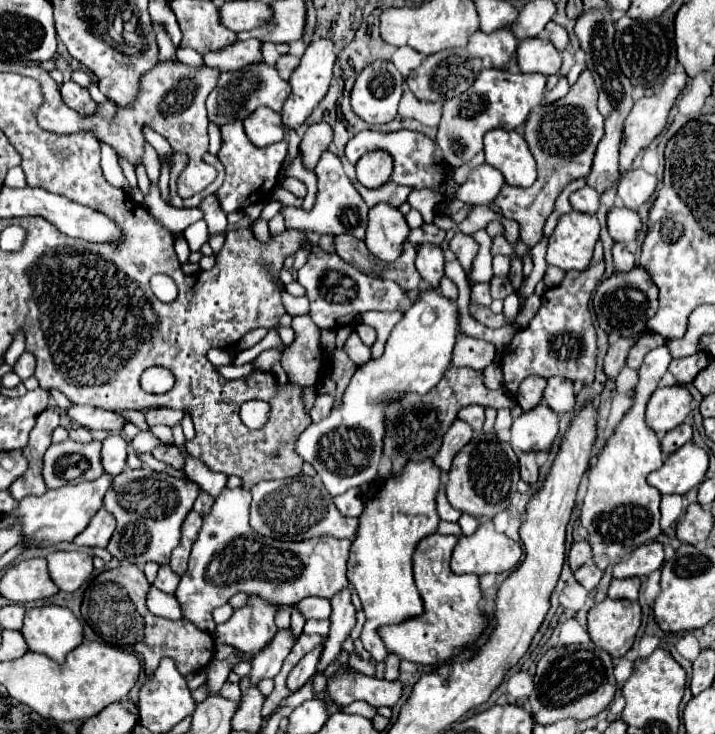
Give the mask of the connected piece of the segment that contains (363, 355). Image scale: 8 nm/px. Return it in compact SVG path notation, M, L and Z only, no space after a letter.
M356 332L350 334L344 350L346 350L346 354L350 356L350 360L352 360L354 364L358 364L358 366L362 366L362 364L366 364L366 362L370 360L370 346L366 346Z

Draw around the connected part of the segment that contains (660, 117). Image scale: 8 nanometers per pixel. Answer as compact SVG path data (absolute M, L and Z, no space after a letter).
M680 72L680 74L670 74L668 78L666 78L666 82L664 82L664 86L662 86L662 92L660 94L654 94L654 96L650 96L650 98L640 98L640 100L636 100L634 102L634 106L632 106L632 112L628 114L628 118L624 120L624 130L622 130L622 146L620 146L620 174L624 174L630 166L632 166L632 162L634 162L634 158L636 158L636 154L640 152L640 150L644 150L662 130L664 130L664 126L666 126L666 120L668 120L668 112L672 110L672 106L674 106L674 100L678 98L678 94L682 92L682 88L684 88L684 84L686 84L686 80L688 80L688 76L686 76L686 72Z

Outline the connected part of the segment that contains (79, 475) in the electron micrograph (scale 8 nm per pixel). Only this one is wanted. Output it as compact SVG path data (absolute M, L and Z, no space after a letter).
M66 440L52 444L44 454L44 482L48 488L60 488L66 484L90 482L104 474L100 464L102 442L92 440L80 444Z

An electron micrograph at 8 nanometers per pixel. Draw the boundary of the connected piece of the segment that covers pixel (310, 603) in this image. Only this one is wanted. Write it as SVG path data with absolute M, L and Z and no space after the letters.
M304 598L296 604L306 618L328 618L332 612L328 598Z

